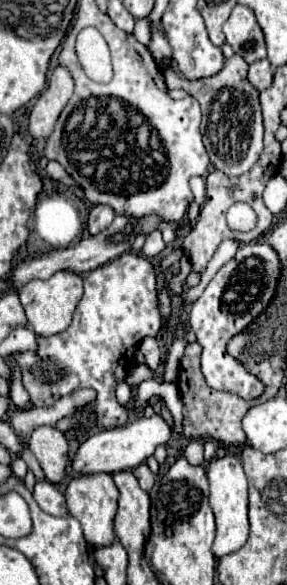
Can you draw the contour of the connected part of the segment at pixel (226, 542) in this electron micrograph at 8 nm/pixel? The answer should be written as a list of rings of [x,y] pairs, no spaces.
[[[223,456],[223,458],[213,458],[209,462],[209,486],[211,486],[211,494],[209,494],[209,506],[215,514],[215,524],[217,524],[217,532],[215,532],[215,542],[213,542],[213,554],[217,558],[227,556],[237,552],[249,538],[249,520],[247,520],[247,478],[243,472],[243,466],[239,462],[237,456]]]

